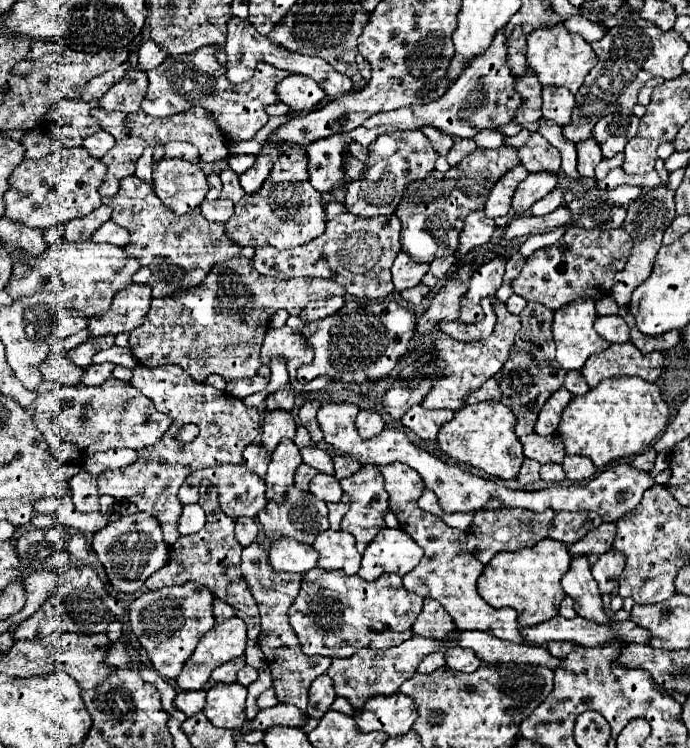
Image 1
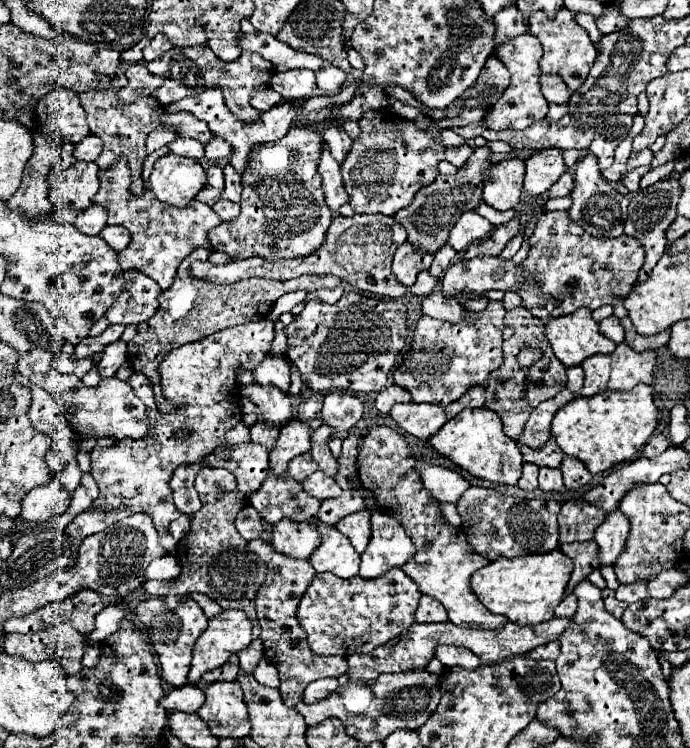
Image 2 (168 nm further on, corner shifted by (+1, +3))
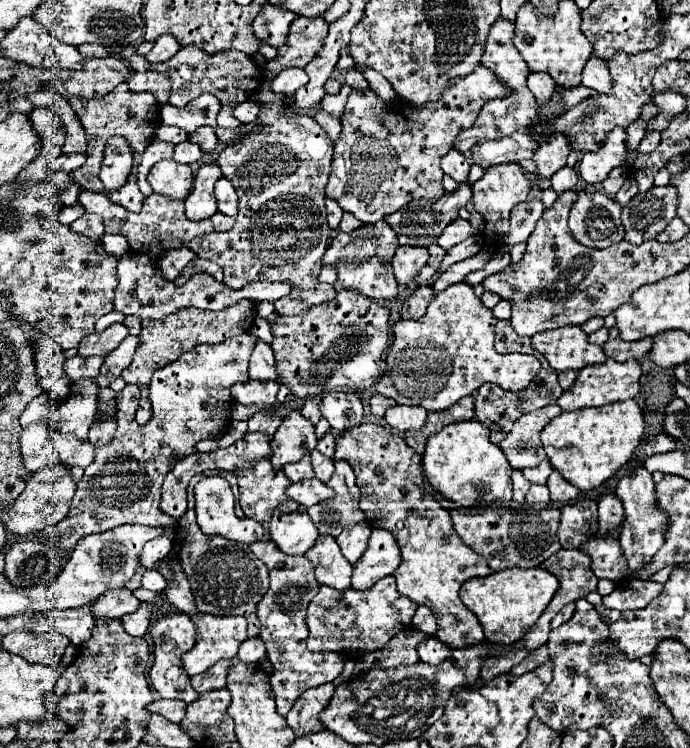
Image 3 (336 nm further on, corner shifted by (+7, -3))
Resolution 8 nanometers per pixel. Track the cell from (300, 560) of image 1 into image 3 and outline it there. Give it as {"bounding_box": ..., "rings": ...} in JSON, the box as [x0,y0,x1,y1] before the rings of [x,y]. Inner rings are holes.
{"bounding_box":[268,510,318,556],"rings":[[[276,510],[272,514],[268,532],[270,532],[270,540],[284,554],[292,554],[292,556],[306,554],[318,538],[318,530],[306,512],[284,514]]]}

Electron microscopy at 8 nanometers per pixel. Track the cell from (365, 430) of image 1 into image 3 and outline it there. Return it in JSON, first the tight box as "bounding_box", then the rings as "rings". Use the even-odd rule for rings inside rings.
{"bounding_box":[308,460,366,536],"rings":[[[336,460],[336,472],[332,474],[328,486],[336,492],[336,496],[308,508],[308,516],[320,534],[338,536],[344,526],[366,520],[364,512],[358,508],[360,492],[354,472],[346,460]]]}

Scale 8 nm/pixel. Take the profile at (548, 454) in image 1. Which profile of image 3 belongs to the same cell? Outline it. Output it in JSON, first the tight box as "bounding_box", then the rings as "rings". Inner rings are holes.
{"bounding_box":[522,460,552,484],"rings":[[[542,460],[536,468],[524,468],[522,470],[522,474],[532,482],[532,484],[546,484],[546,480],[548,480],[548,476],[552,474],[552,464],[550,464],[550,460]]]}

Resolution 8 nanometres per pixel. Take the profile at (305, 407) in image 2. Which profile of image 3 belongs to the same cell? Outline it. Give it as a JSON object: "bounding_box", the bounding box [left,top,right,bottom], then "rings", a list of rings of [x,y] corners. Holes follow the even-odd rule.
{"bounding_box":[302,396,322,424],"rings":[[[316,396],[316,398],[308,398],[306,404],[304,404],[304,408],[302,408],[302,416],[308,418],[312,424],[316,424],[316,422],[320,420],[320,410],[318,410],[320,402],[322,402],[320,396]]]}

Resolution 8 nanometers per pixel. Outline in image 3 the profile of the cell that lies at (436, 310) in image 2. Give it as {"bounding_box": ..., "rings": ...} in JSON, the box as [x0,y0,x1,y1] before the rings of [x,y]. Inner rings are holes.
{"bounding_box":[402,286,434,320],"rings":[[[430,286],[418,288],[418,290],[406,300],[406,304],[404,304],[404,308],[402,308],[402,318],[404,318],[404,320],[418,320],[418,318],[422,318],[422,316],[426,314],[426,308],[428,308],[428,304],[432,302],[432,298],[434,298],[434,290],[432,290]]]}

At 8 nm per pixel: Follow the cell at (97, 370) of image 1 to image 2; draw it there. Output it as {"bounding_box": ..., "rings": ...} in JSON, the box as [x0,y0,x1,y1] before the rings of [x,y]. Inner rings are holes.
{"bounding_box":[98,340,128,376],"rings":[[[116,340],[108,344],[102,352],[102,360],[98,362],[100,376],[114,376],[116,370],[128,360],[128,348],[124,340]]]}

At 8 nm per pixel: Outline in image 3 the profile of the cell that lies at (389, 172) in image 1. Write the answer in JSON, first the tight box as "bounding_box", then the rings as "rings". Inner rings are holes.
{"bounding_box":[326,64,508,224],"rings":[[[482,64],[470,72],[464,78],[456,78],[452,86],[448,88],[448,94],[442,94],[438,102],[432,102],[422,108],[414,106],[396,106],[396,104],[406,104],[406,102],[380,102],[372,90],[352,90],[346,102],[346,110],[342,116],[342,132],[338,142],[334,144],[334,158],[332,158],[332,172],[330,180],[326,186],[326,196],[334,198],[344,212],[354,214],[360,222],[364,224],[374,224],[378,220],[384,220],[388,214],[400,210],[404,204],[420,198],[438,198],[444,194],[442,188],[442,170],[440,170],[440,160],[448,150],[452,148],[452,142],[456,136],[462,132],[462,128],[470,128],[482,106],[488,100],[494,98],[504,98],[508,94],[508,86],[500,82],[492,70],[484,68]]]}

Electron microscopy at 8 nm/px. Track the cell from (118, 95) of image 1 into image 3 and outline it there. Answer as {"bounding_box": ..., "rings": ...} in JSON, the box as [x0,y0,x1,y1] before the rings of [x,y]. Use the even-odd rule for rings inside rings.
{"bounding_box":[128,72,170,104],"rings":[[[132,72],[128,88],[132,92],[152,92],[158,96],[160,104],[166,104],[170,96],[170,82],[164,74],[158,72]]]}

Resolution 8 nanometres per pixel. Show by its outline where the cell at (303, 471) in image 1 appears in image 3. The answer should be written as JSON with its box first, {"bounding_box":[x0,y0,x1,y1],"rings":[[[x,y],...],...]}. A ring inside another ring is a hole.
{"bounding_box":[282,454,314,482],"rings":[[[306,454],[306,458],[302,458],[300,462],[294,462],[294,464],[288,464],[282,468],[284,474],[292,480],[292,482],[300,482],[300,480],[306,480],[306,478],[312,478],[314,476],[314,470],[312,470],[312,464],[310,464],[310,456]]]}

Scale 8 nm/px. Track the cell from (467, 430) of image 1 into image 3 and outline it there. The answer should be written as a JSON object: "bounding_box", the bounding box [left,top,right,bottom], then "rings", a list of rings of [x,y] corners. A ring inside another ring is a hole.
{"bounding_box":[422,420,512,506],"rings":[[[464,420],[456,424],[448,424],[438,434],[430,436],[426,442],[426,452],[422,456],[422,466],[428,482],[448,500],[454,500],[458,506],[480,506],[484,502],[510,502],[512,500],[512,466],[508,466],[508,460],[500,446],[490,442],[490,430],[488,426],[482,426],[478,420]]]}

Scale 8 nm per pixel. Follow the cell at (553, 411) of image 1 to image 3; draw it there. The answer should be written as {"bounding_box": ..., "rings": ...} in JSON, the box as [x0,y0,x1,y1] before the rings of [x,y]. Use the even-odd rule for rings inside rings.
{"bounding_box":[500,404,562,470],"rings":[[[550,404],[530,414],[522,414],[514,422],[514,428],[500,442],[500,448],[516,470],[522,470],[524,466],[538,466],[546,458],[546,452],[540,442],[540,432],[560,412],[562,408],[558,404]]]}

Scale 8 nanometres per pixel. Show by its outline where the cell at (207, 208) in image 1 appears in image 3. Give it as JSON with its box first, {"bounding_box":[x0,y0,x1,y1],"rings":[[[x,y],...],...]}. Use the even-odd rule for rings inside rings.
{"bounding_box":[210,212,234,232],"rings":[[[216,212],[214,216],[210,216],[210,220],[212,220],[216,232],[224,232],[224,230],[230,230],[234,226],[234,218],[226,216],[226,214],[220,214],[220,212]]]}

